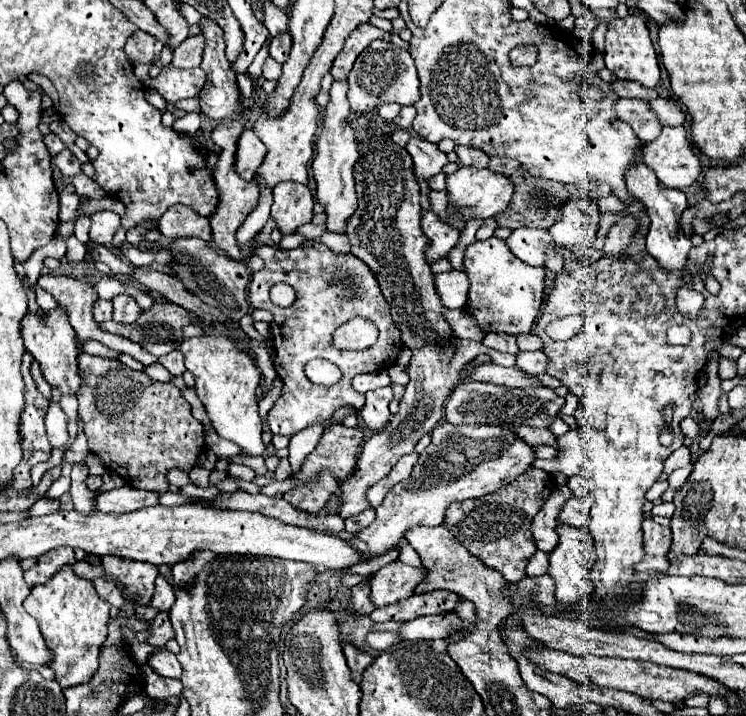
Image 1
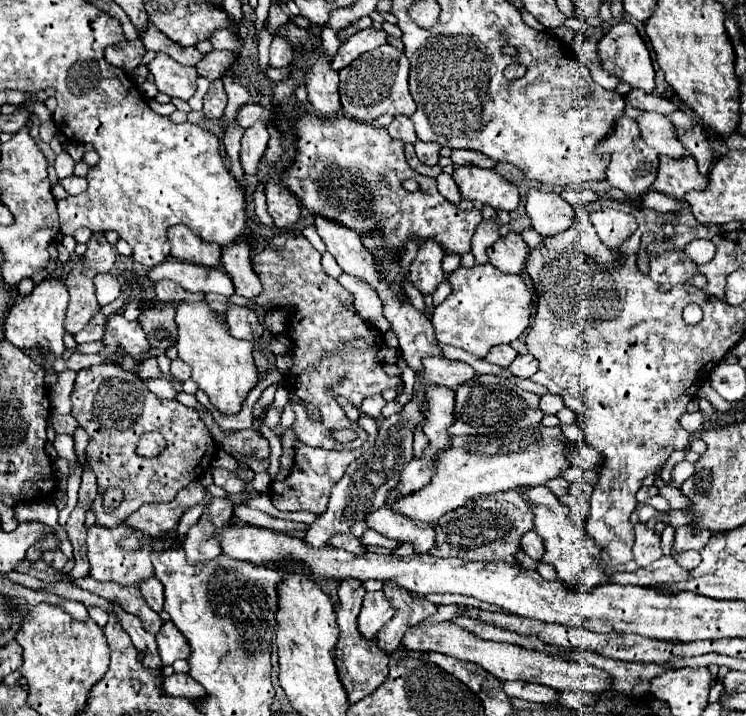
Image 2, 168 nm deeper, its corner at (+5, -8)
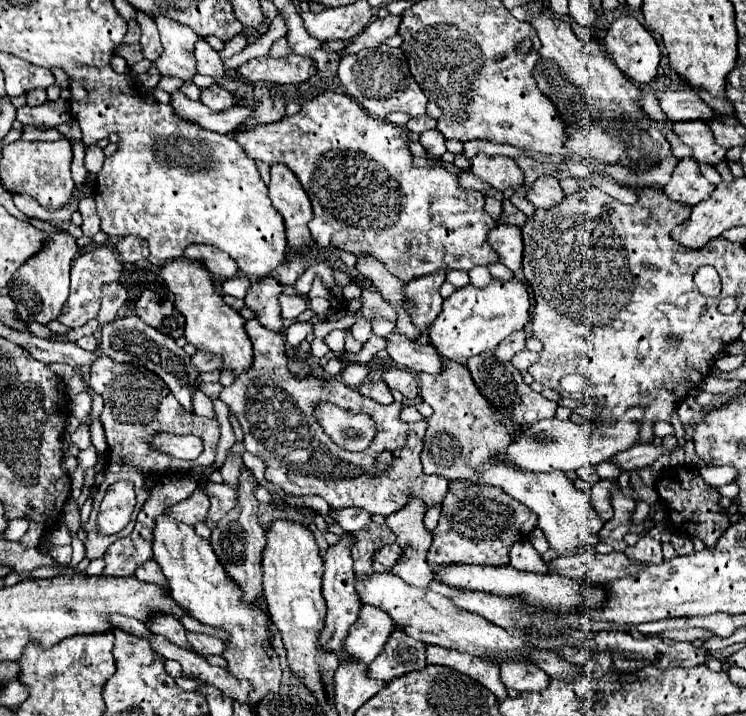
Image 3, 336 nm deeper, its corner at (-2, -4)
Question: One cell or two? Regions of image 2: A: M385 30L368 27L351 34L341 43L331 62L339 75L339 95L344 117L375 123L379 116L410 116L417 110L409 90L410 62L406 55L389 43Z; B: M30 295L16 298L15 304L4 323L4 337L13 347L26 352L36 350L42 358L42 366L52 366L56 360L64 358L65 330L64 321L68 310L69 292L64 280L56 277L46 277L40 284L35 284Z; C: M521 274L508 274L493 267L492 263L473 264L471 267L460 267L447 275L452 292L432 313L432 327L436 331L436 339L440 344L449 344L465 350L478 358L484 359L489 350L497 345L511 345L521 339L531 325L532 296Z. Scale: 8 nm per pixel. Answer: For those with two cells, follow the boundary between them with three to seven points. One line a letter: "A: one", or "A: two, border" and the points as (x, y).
A: two, border (387, 39), (381, 45), (365, 51), (336, 72)
B: one
C: one

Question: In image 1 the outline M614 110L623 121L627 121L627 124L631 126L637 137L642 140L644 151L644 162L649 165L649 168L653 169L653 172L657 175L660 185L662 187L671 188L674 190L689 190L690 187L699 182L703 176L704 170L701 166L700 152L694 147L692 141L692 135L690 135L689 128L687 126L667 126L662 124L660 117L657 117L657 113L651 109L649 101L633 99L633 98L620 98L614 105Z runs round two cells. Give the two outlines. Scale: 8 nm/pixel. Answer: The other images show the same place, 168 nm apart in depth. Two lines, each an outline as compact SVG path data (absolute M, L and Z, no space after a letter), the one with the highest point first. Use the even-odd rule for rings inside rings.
M620 98L614 105L614 110L623 121L631 126L642 143L653 143L653 140L661 134L664 124L660 117L651 109L649 101Z
M664 125L661 134L653 140L653 143L643 144L643 151L645 164L653 169L662 187L682 191L689 190L703 176L701 153L694 147L692 135L687 126Z

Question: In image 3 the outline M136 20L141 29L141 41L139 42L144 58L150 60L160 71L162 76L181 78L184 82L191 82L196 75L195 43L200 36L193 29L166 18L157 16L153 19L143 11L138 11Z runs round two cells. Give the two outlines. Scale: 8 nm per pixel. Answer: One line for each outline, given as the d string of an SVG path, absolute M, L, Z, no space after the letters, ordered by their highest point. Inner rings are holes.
M138 11L136 20L141 29L139 45L143 57L154 63L159 59L163 51L158 27L154 19L143 11Z
M159 15L154 21L163 48L154 65L162 76L176 76L184 82L191 82L197 73L194 51L200 36L193 29L166 16Z

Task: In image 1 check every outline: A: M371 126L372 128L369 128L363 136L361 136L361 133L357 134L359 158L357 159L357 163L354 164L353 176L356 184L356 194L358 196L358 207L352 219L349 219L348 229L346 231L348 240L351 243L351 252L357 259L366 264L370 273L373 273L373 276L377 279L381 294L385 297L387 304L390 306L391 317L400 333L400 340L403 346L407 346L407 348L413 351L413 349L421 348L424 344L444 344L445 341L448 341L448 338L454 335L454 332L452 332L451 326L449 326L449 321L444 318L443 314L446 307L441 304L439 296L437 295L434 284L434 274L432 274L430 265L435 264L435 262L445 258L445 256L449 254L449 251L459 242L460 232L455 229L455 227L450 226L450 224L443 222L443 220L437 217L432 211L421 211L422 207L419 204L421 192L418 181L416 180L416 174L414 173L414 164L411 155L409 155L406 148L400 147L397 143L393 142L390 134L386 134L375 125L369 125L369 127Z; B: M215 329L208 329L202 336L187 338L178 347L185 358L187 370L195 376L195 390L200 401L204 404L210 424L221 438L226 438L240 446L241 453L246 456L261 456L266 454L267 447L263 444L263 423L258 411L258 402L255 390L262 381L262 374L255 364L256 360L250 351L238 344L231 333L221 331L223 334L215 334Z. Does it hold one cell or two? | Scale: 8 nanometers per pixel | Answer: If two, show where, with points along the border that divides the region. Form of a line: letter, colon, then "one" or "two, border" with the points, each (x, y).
A: two, border (422, 212), (419, 223), (420, 230), (428, 241), (425, 245), (424, 259), (429, 265)
B: one

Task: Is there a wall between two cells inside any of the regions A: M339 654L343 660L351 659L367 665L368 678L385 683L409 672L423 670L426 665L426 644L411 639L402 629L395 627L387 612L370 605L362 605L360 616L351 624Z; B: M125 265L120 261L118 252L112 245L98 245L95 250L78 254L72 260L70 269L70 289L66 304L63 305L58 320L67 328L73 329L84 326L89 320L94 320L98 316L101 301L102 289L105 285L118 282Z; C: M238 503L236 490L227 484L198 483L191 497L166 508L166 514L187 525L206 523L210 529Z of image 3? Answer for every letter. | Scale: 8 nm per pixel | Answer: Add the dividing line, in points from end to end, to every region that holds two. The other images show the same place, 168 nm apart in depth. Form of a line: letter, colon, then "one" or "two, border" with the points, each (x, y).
A: two, border (395, 627), (386, 639), (382, 649), (367, 665)
B: one
C: two, border (203, 482), (209, 502), (206, 522)

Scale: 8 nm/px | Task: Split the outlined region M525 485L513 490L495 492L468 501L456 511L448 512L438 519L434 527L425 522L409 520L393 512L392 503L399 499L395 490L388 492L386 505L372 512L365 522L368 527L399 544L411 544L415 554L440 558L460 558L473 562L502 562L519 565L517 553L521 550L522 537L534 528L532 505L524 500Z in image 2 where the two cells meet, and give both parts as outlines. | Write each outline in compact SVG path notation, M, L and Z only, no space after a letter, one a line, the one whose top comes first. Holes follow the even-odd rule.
M525 485L513 490L495 492L468 501L456 511L448 512L434 525L436 547L431 555L440 558L460 558L473 562L502 562L519 565L517 553L522 537L534 528L532 505L524 500Z
M395 490L388 492L386 505L365 518L367 526L399 544L411 544L415 554L431 555L432 548L436 547L434 528L428 523L409 520L393 512L392 503L399 497Z

